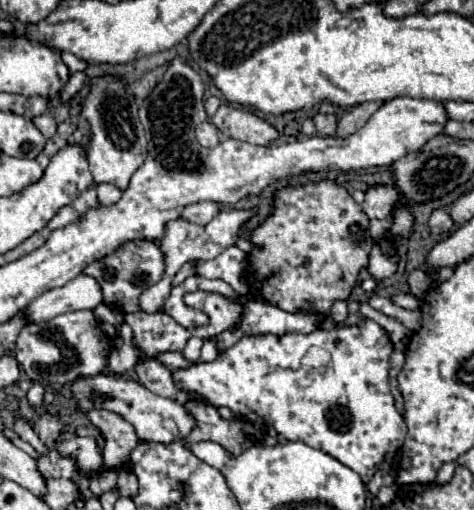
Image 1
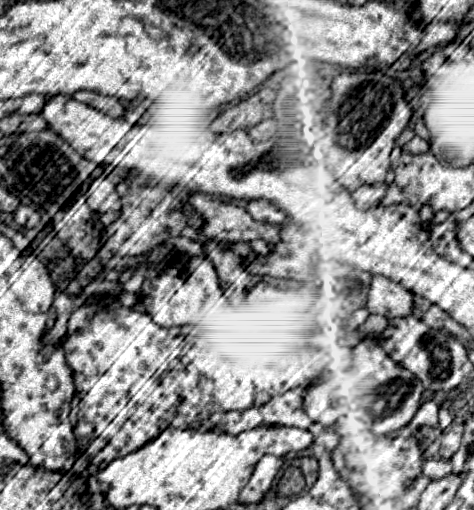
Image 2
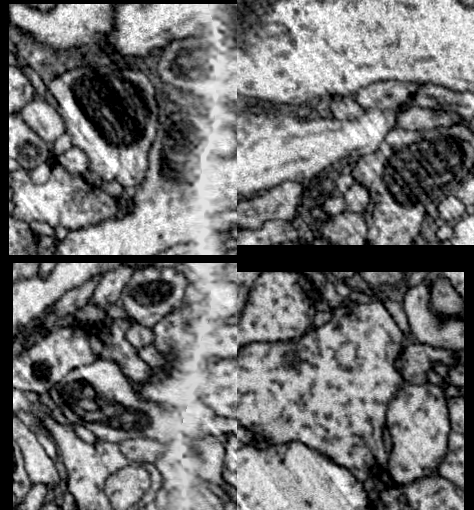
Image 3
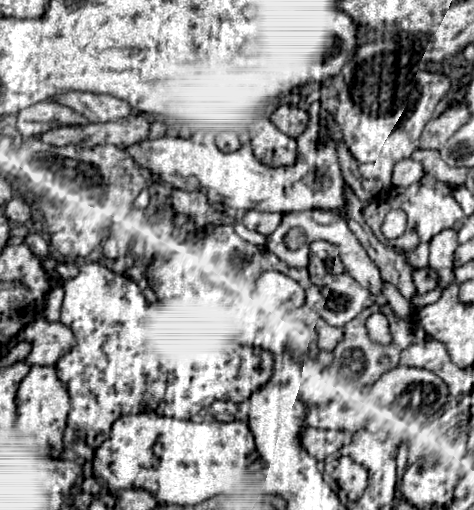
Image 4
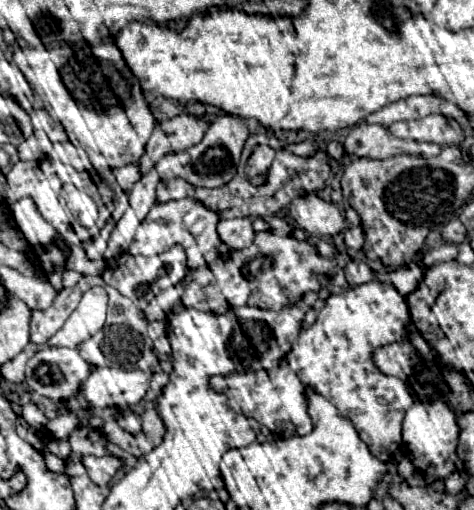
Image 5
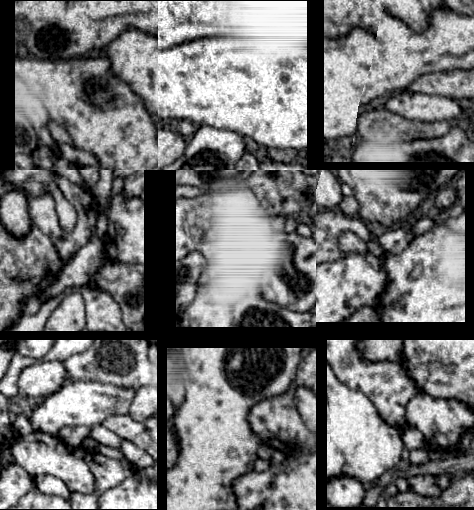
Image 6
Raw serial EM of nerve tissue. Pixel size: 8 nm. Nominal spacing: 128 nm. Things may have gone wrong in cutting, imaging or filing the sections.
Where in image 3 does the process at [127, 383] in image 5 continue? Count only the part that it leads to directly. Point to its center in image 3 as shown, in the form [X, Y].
[331, 390]

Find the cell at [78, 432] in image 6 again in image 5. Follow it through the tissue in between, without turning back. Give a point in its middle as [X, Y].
[61, 428]

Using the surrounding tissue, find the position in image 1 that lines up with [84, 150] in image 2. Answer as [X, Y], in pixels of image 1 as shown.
[388, 159]

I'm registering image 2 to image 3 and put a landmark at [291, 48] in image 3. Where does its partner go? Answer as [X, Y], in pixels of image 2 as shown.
[180, 59]

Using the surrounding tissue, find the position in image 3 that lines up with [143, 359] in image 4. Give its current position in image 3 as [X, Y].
[316, 385]

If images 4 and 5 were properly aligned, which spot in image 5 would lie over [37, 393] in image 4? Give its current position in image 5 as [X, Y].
[432, 412]

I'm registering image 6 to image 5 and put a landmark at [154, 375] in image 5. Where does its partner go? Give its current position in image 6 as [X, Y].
[150, 387]

